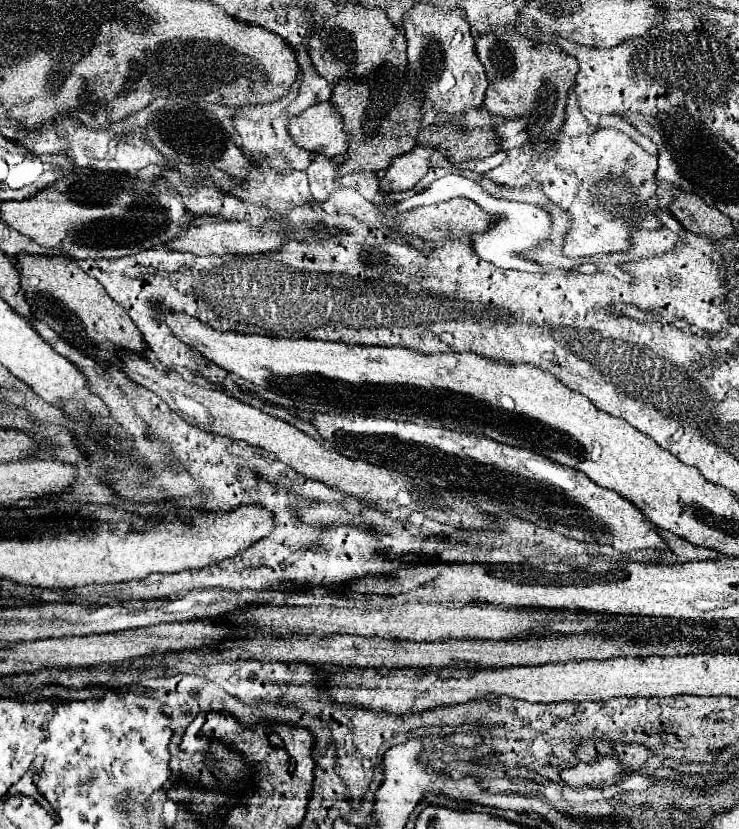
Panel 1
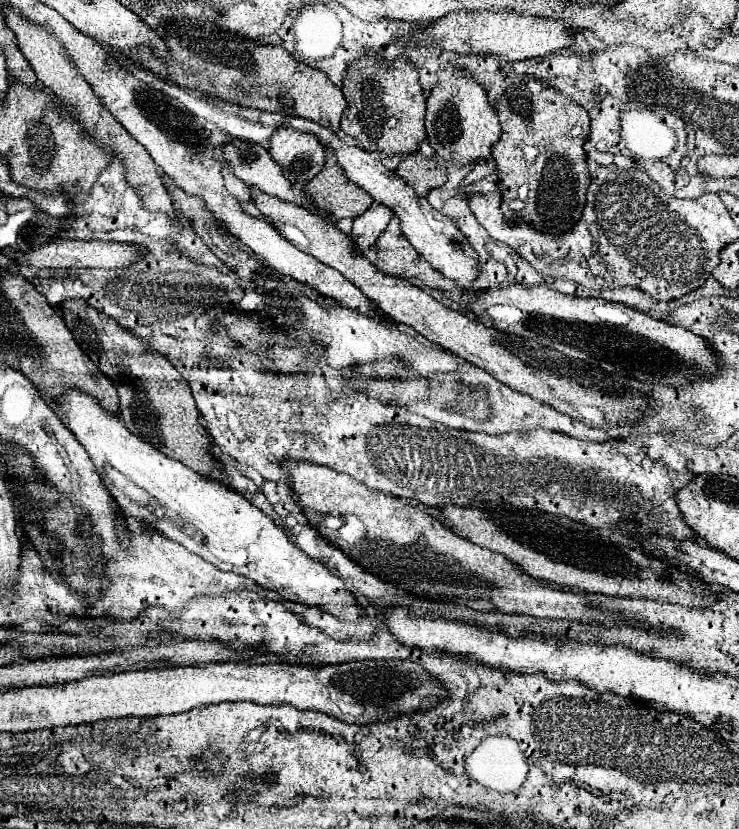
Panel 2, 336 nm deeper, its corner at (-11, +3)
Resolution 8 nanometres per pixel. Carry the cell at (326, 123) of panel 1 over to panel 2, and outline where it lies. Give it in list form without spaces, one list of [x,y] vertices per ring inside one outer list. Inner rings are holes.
[[[278,128],[268,142],[268,152],[274,162],[280,162],[284,176],[302,186],[322,170],[326,148],[316,144],[312,134]]]

